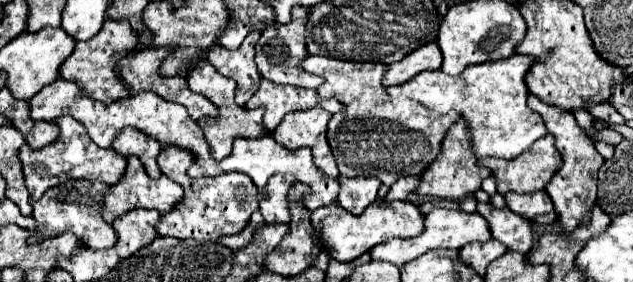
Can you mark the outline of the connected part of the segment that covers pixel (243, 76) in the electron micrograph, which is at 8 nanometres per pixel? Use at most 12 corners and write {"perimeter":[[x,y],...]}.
{"perimeter":[[253,31],[239,49],[215,45],[207,59],[237,83],[235,103],[245,107],[261,75]]}

